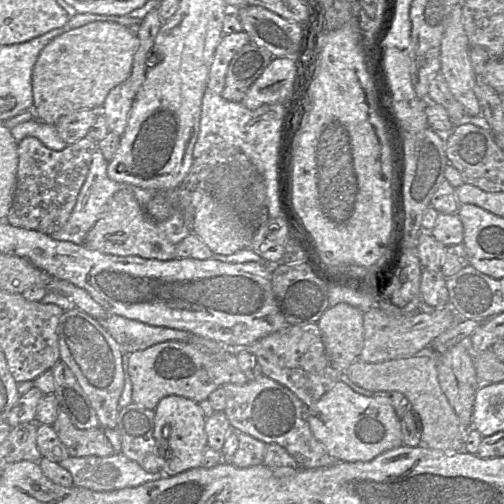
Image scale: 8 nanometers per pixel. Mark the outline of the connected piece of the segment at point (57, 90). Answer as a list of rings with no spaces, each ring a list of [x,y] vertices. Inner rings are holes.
[[[94,21],[64,32],[52,39],[40,52],[32,71],[33,111],[35,119],[56,124],[66,115],[82,109],[100,110],[107,94],[131,75],[139,38],[127,27],[115,22]]]

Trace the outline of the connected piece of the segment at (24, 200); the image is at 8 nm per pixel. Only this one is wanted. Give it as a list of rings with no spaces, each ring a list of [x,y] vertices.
[[[35,137],[18,143],[18,166],[13,202],[5,220],[12,226],[51,235],[68,221],[87,177],[98,142],[84,137],[60,151],[47,148]]]

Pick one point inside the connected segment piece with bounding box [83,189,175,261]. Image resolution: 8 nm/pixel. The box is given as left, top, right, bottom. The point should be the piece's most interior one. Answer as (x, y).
(124, 229)

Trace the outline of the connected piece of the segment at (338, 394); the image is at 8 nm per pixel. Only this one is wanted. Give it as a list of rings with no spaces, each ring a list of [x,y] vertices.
[[[337,381],[316,403],[307,406],[306,420],[313,436],[325,447],[327,453],[338,461],[366,462],[374,459],[379,454],[403,445],[401,433],[401,419],[397,416],[394,408],[387,402],[378,402],[373,397],[361,395],[353,391],[346,383]]]

